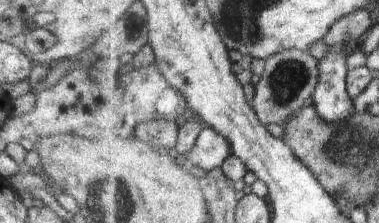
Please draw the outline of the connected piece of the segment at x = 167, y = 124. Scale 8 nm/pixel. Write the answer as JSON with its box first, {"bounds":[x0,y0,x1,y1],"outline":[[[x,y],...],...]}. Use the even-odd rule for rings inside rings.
{"bounds":[135,120,181,152],"outline":[[[148,120],[136,128],[135,137],[155,148],[175,152],[181,127],[176,120]]]}

